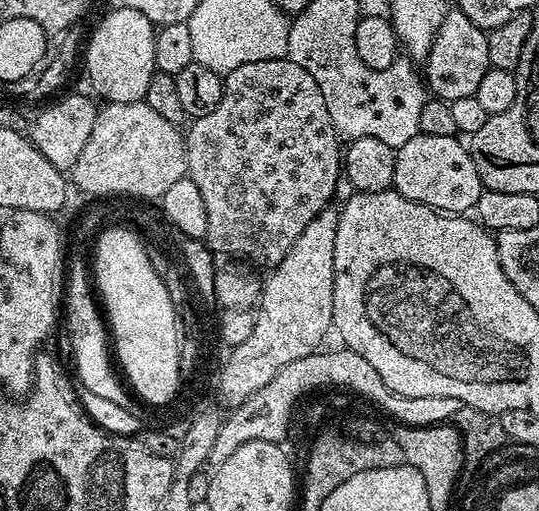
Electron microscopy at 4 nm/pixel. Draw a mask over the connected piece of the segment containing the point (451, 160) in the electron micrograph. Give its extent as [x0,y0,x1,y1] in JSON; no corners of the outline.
[395,134,483,214]

